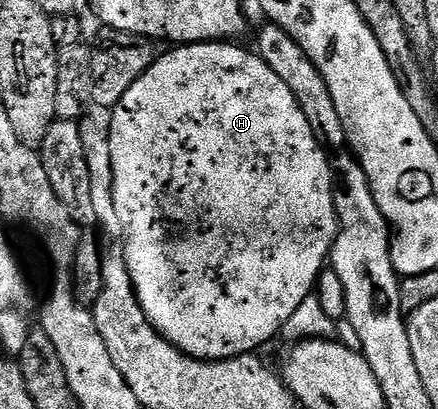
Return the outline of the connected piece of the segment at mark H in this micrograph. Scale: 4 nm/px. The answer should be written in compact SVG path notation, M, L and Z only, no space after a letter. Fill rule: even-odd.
M216 41L214 43L184 43L182 45L172 46L172 51L167 51L158 56L155 64L145 73L141 73L141 77L137 77L137 81L133 81L133 85L129 85L129 89L125 89L125 95L121 97L121 101L110 112L111 115L111 131L106 132L108 141L109 157L111 158L111 169L113 171L113 205L116 209L117 227L123 230L123 240L121 246L123 254L127 256L127 268L129 269L129 277L131 284L135 287L135 296L139 299L140 306L143 307L143 313L148 322L158 335L163 338L166 343L171 343L178 351L185 353L194 359L206 359L214 361L216 359L232 359L238 355L249 355L258 352L258 347L263 347L270 341L274 335L278 336L284 325L289 321L289 317L293 317L297 313L297 305L301 305L301 301L305 301L316 290L319 276L325 270L325 264L328 262L331 254L331 244L335 241L335 232L337 224L335 222L335 192L333 190L333 172L331 170L331 160L328 152L323 152L323 147L319 144L316 130L312 127L305 117L305 113L301 113L301 105L297 105L297 101L293 97L293 93L289 93L289 85L285 85L285 81L281 81L281 77L277 77L277 73L273 73L273 69L269 69L269 65L265 65L265 61L254 50L246 51L243 47L235 47L231 41Z

